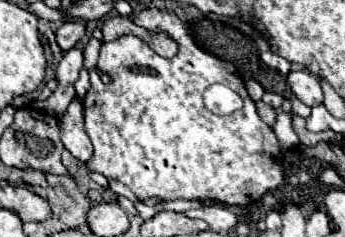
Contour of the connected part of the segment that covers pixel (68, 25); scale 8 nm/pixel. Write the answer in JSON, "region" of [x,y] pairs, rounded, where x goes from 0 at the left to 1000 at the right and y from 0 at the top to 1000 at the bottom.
{"region":[[[180,93],[162,127],[162,177],[180,211],[214,203],[249,152],[249,110],[226,93]]]}

